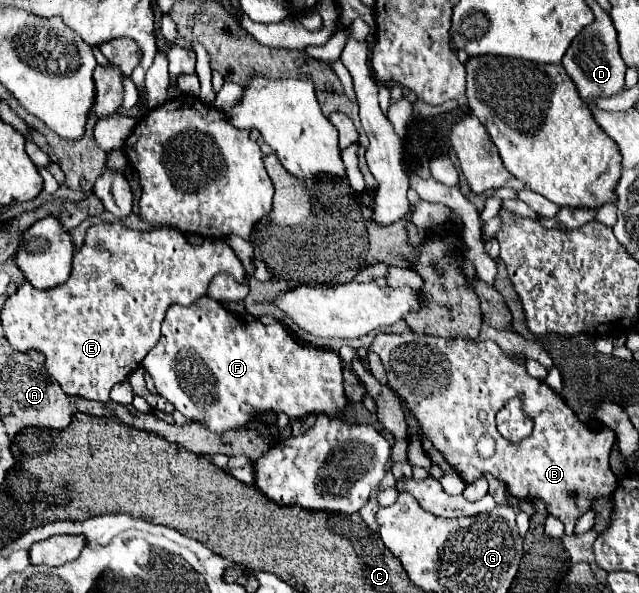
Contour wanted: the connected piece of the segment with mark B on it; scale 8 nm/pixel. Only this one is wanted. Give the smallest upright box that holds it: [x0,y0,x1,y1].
[371,332,619,536]

